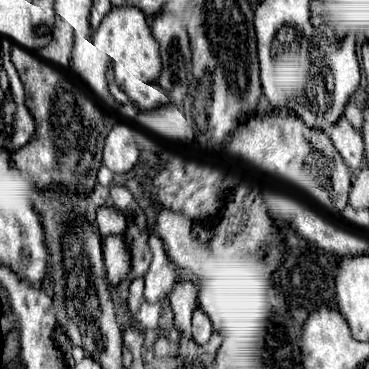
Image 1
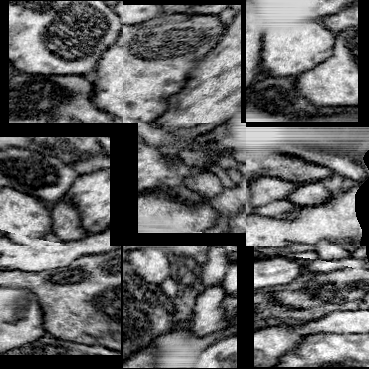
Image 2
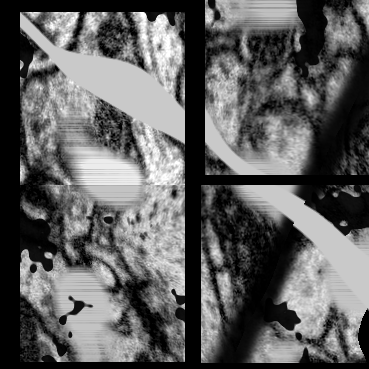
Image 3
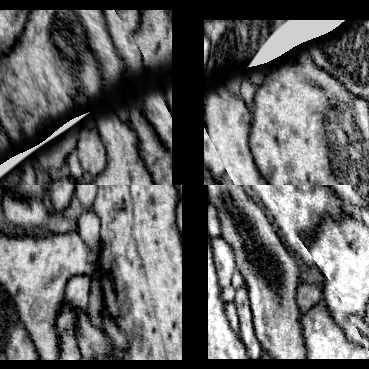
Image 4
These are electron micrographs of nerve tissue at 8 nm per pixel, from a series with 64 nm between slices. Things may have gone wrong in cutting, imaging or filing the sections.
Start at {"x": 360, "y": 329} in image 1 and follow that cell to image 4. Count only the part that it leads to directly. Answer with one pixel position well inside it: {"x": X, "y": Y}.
{"x": 340, "y": 260}

